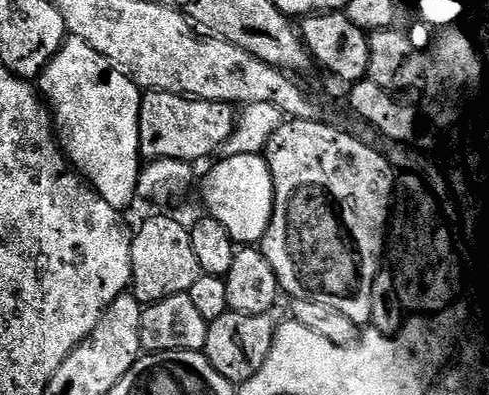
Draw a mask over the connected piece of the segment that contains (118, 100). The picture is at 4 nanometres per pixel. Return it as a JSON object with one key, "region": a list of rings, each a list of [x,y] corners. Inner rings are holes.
{"region":[[[72,36],[66,37],[57,55],[41,71],[40,82],[40,97],[51,111],[57,145],[70,167],[113,210],[124,212],[138,197],[137,113],[142,91],[126,74],[112,69],[95,48]]]}

